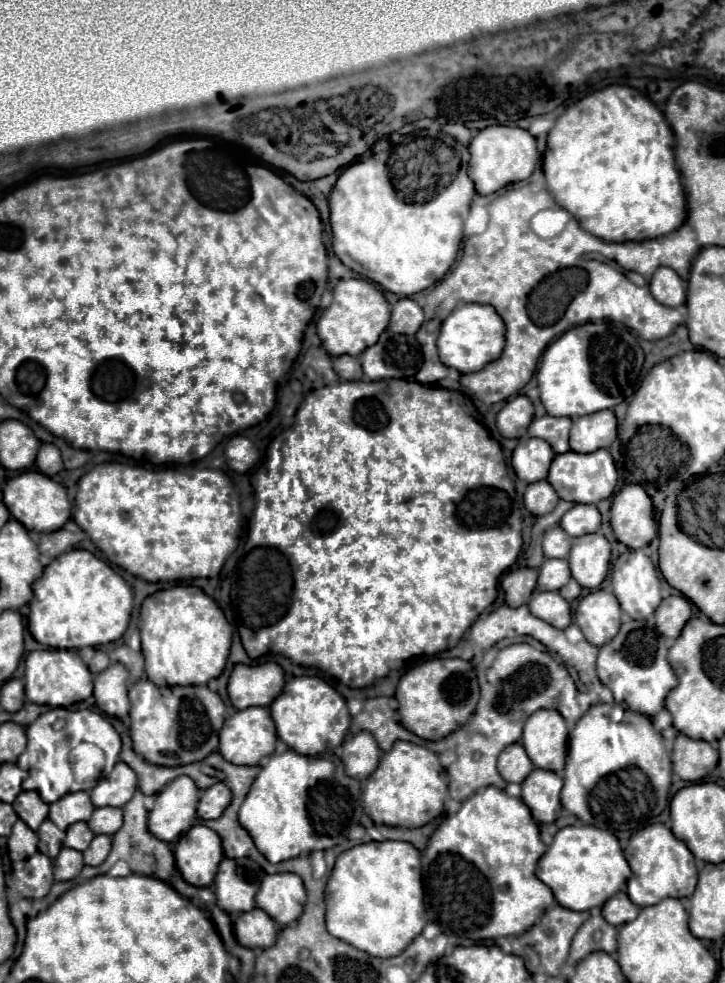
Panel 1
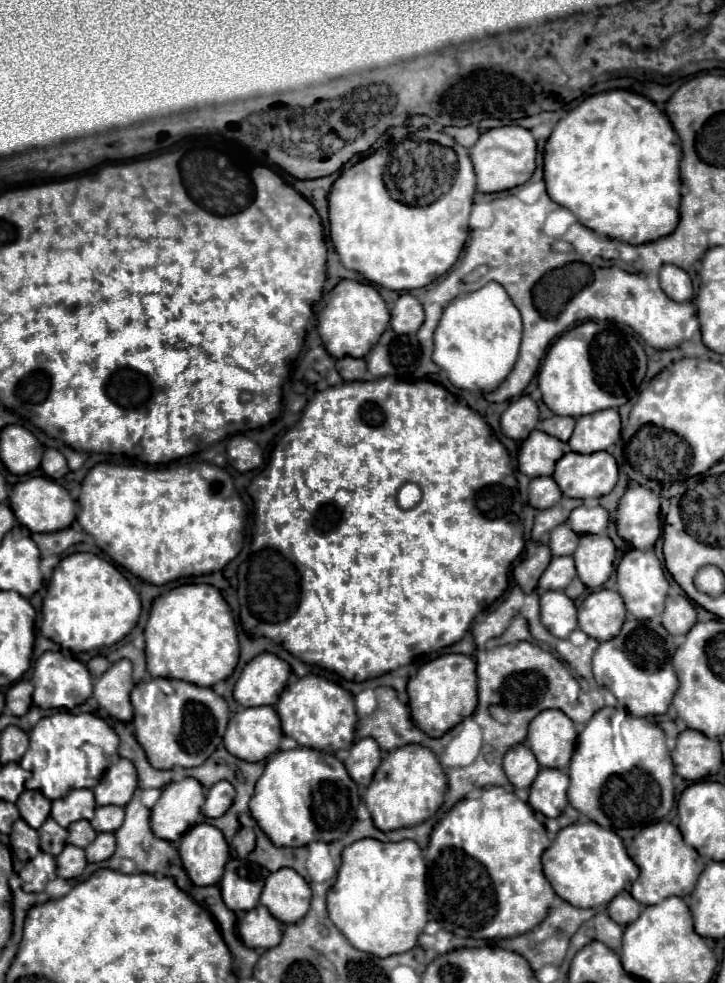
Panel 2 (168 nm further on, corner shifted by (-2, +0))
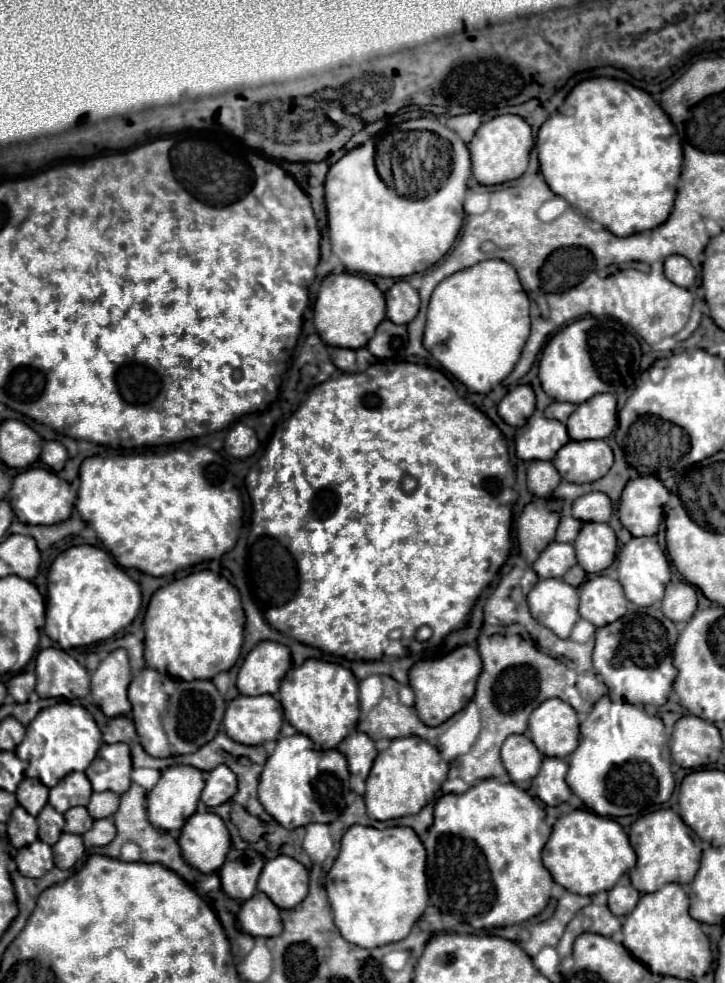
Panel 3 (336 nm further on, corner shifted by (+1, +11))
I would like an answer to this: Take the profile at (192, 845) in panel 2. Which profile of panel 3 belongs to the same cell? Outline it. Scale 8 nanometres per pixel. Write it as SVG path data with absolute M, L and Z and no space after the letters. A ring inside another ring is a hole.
M213 812L193 814L181 830L179 846L183 858L203 874L217 872L231 848L223 820Z

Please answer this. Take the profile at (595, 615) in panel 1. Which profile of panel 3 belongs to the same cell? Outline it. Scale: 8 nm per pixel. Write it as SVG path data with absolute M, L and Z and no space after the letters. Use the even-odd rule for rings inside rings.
M595 576L579 586L579 614L595 626L607 626L627 612L623 586L609 576Z

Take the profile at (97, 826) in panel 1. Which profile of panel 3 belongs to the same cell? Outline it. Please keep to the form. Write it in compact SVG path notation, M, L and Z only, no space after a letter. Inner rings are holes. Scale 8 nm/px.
M95 792L87 804L89 814L99 820L99 818L109 818L115 814L119 808L119 796L115 792Z

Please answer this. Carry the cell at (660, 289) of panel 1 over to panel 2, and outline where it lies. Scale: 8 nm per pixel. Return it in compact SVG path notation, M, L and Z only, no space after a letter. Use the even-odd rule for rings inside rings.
M664 265L660 269L660 287L672 301L678 301L678 303L690 301L694 295L688 273L676 265Z

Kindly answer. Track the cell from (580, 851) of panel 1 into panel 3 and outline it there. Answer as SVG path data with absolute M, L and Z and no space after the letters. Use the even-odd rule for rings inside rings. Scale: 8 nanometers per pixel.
M573 810L555 822L553 834L543 848L543 866L551 872L553 880L569 892L593 896L611 890L617 880L635 866L635 852L619 822L589 810Z

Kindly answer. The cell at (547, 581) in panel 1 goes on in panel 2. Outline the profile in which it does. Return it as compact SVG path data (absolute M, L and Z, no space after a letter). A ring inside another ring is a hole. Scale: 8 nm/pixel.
M552 557L548 569L542 573L538 587L542 591L550 589L566 589L566 585L576 577L574 559L572 557Z

